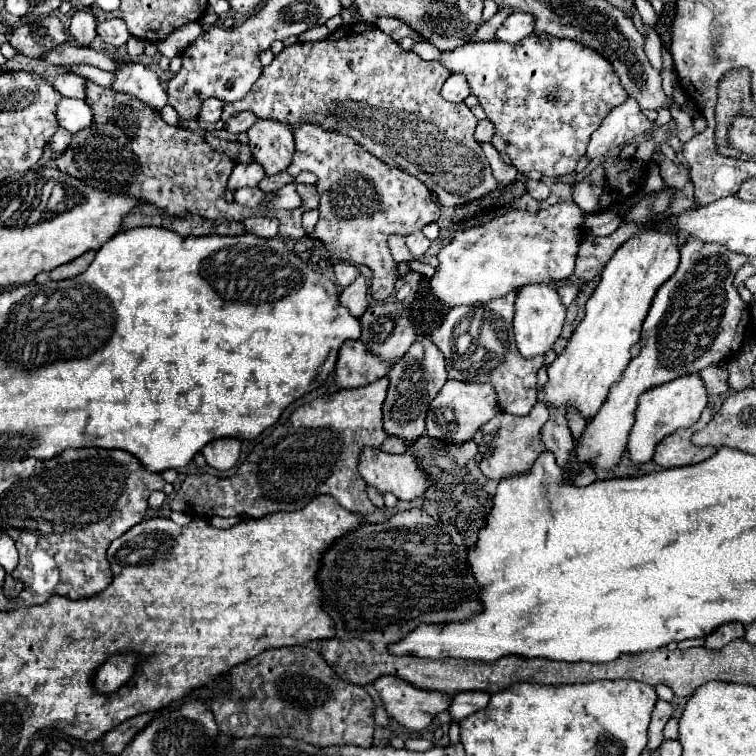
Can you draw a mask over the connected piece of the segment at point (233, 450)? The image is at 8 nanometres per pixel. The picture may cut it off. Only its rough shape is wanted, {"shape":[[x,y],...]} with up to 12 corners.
{"shape":[[220,438],[204,446],[206,464],[230,470],[240,456],[240,442]]}

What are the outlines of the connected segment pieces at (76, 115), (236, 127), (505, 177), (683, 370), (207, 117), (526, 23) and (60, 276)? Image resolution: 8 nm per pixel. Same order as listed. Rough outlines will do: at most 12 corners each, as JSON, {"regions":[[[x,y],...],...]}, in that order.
{"regions":[[[62,98],[54,110],[70,134],[92,124],[84,100]],[[242,112],[224,124],[232,134],[246,132],[254,122],[254,114]],[[490,142],[482,144],[492,174],[502,186],[518,178]],[[724,244],[680,248],[642,350],[576,444],[614,468],[638,396],[740,350],[750,310]],[[208,98],[200,106],[200,120],[218,122],[222,104]],[[512,12],[496,40],[516,44],[534,32],[530,12]],[[86,252],[74,262],[38,274],[36,284],[48,280],[66,280],[82,274],[94,260],[94,252]]]}

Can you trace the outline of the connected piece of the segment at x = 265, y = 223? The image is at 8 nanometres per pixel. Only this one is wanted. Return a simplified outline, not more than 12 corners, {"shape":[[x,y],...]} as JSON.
{"shape":[[246,218],[248,234],[260,238],[278,236],[276,218]]}

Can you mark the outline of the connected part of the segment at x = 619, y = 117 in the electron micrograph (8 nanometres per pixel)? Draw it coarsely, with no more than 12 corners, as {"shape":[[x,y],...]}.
{"shape":[[634,98],[612,108],[592,134],[590,160],[648,132],[652,120]]}

